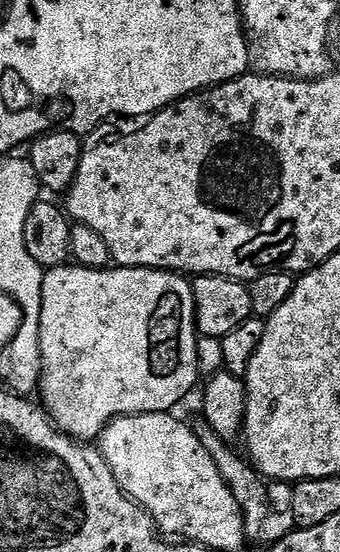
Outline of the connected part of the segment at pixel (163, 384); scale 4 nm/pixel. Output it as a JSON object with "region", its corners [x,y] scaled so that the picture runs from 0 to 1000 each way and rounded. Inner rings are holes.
{"region":[[[221,480],[147,484],[129,495],[129,536],[124,538],[124,582],[118,583],[118,616],[124,618],[124,661],[118,663],[118,699],[124,736],[141,757],[191,781],[212,795],[282,799],[303,790],[321,766],[353,752],[415,752],[476,745],[503,746],[576,701],[576,685],[591,685],[582,650],[582,601],[576,598],[576,554],[562,511],[538,496],[512,491],[468,491],[450,484],[347,484],[315,487],[253,487]]]}

